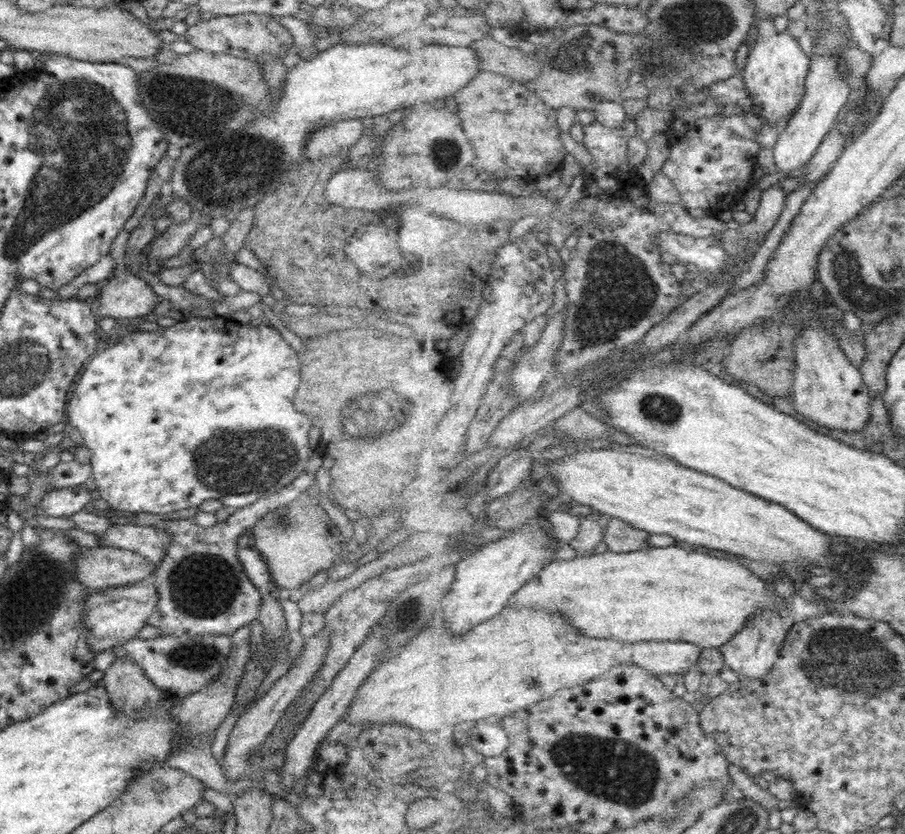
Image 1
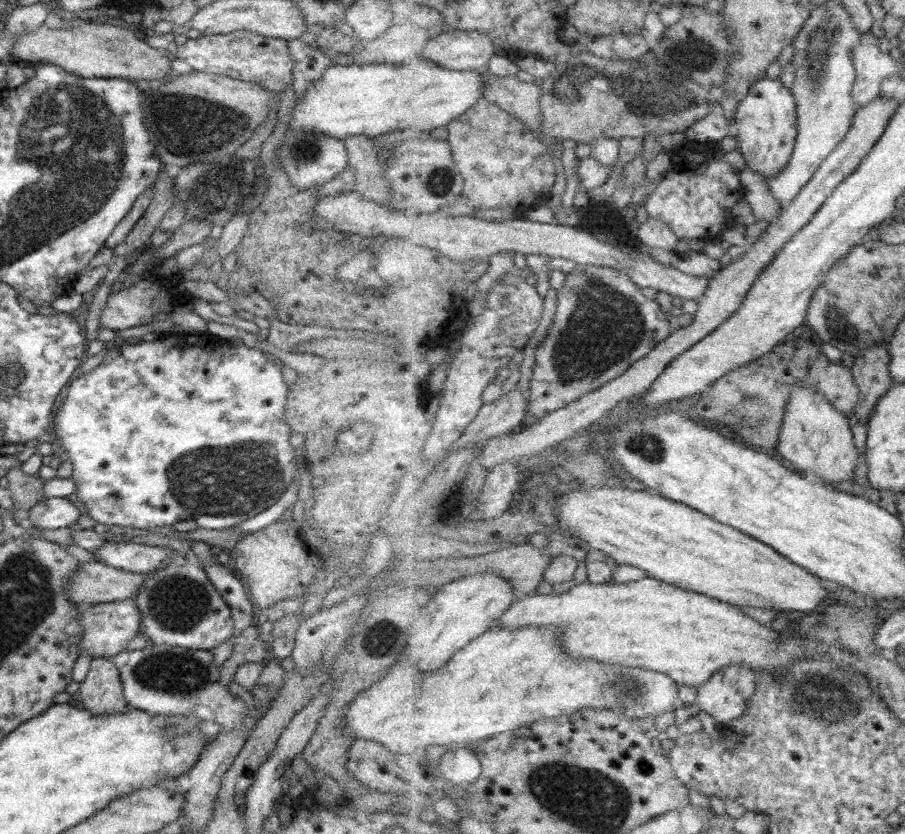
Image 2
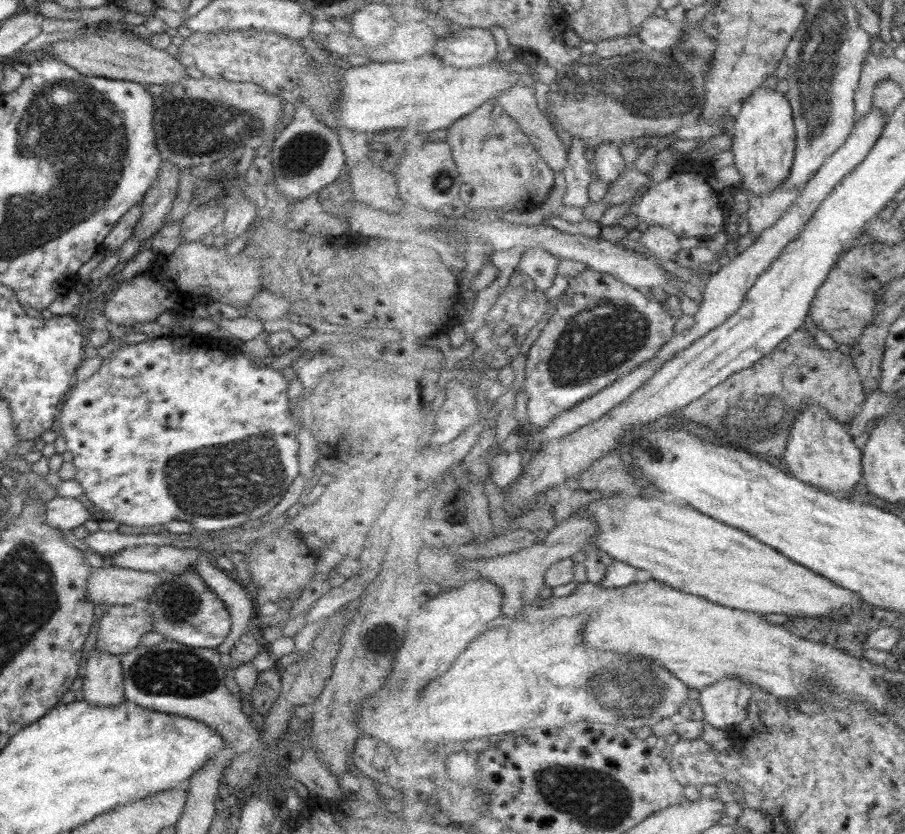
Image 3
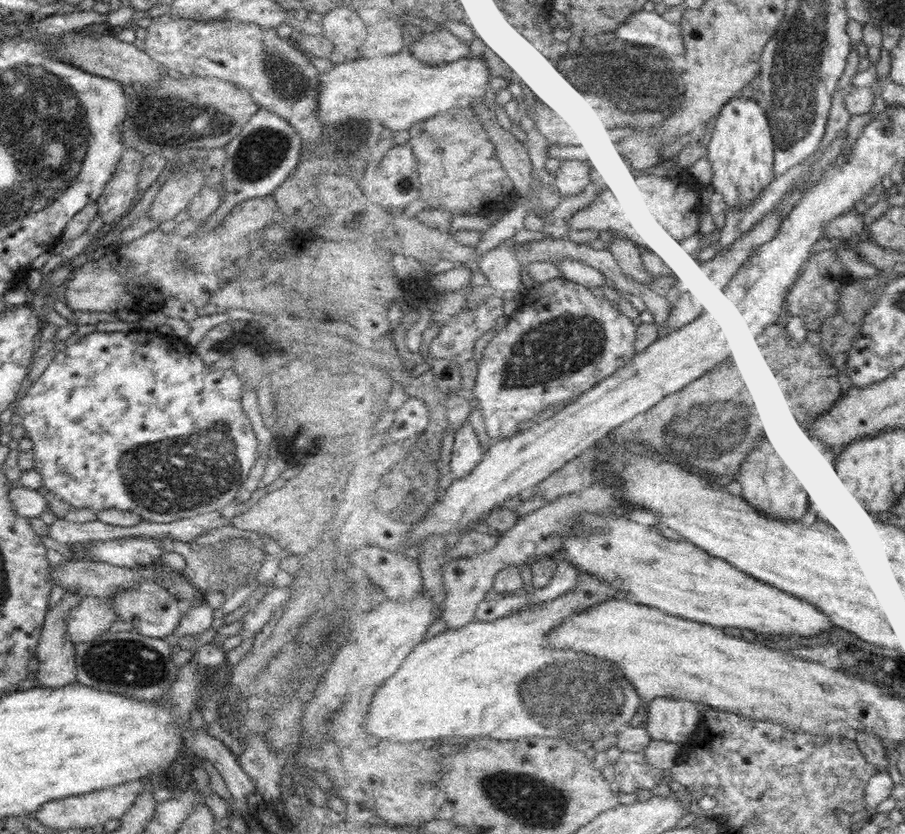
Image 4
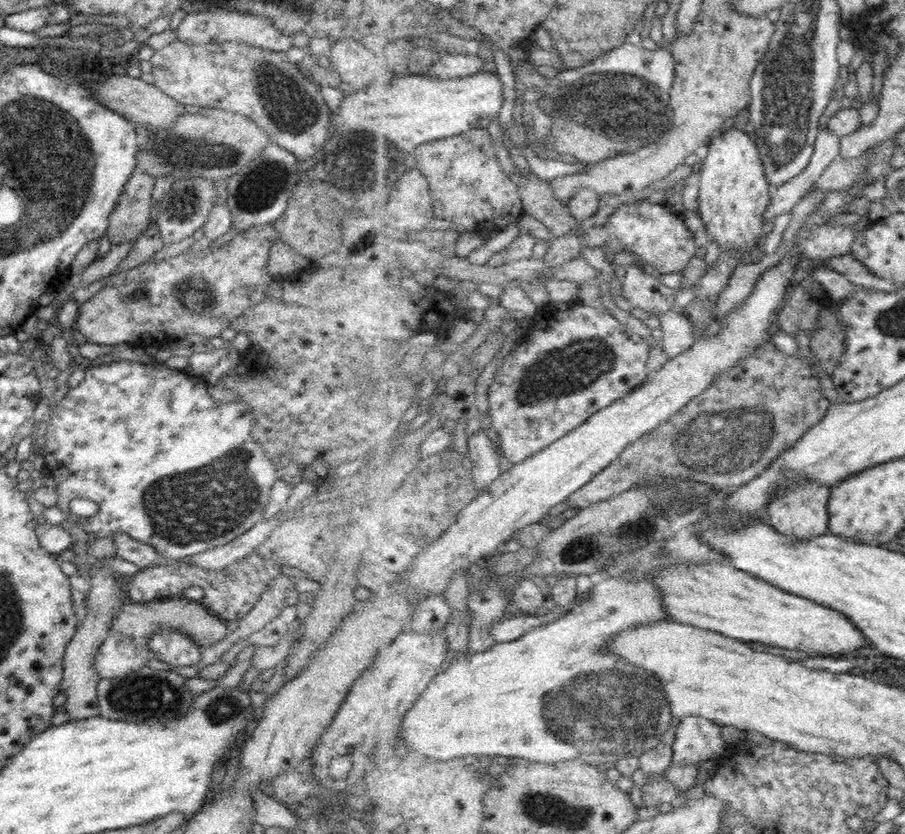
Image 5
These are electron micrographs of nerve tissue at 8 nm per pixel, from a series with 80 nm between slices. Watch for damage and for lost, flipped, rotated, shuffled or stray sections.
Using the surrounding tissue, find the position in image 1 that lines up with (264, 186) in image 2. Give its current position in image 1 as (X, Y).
(273, 166)

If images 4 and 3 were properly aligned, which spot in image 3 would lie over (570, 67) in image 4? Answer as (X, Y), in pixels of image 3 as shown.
(586, 77)

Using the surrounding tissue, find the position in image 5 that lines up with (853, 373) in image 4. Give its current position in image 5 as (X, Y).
(847, 395)

